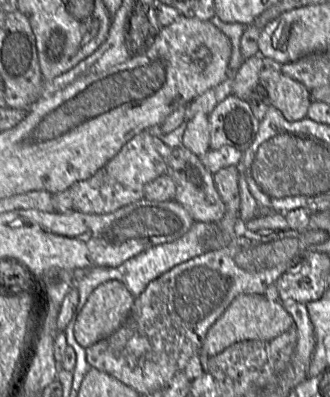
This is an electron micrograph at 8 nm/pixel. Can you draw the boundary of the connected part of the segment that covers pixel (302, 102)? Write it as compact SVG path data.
M280 72L273 74L261 86L265 89L268 104L277 108L287 121L299 121L307 117L313 99L310 90L303 84Z

